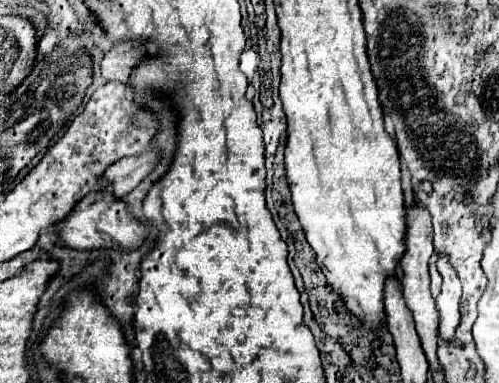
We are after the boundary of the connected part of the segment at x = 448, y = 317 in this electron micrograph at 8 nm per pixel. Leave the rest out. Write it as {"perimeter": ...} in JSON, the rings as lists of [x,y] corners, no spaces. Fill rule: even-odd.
{"perimeter":[[[449,255],[437,257],[437,271],[443,277],[441,291],[435,299],[437,311],[439,311],[439,335],[443,339],[451,339],[455,335],[455,329],[459,325],[459,301],[461,301],[461,281],[457,277],[457,271],[453,269]]]}

